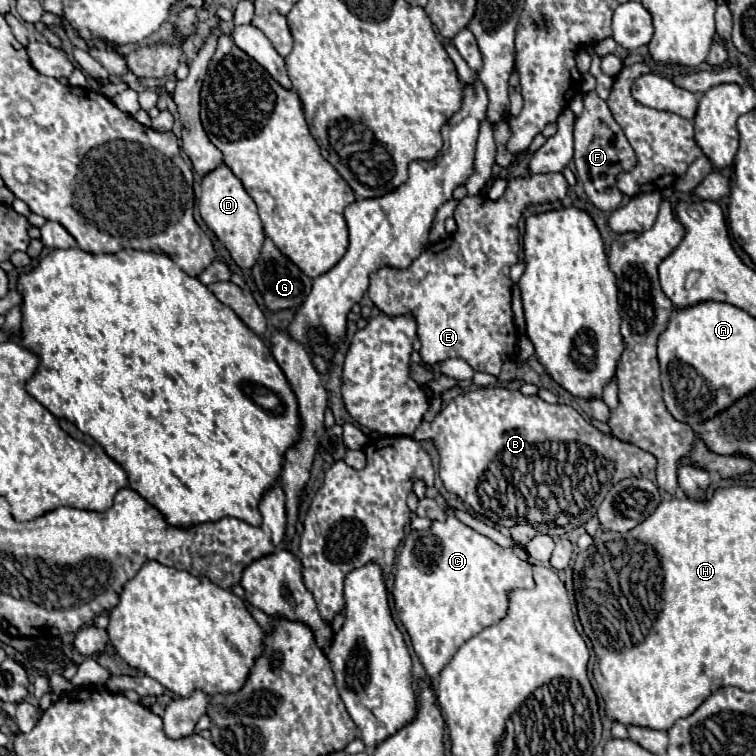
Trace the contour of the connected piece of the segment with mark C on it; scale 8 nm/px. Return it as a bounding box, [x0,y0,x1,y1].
[394,506,532,678]

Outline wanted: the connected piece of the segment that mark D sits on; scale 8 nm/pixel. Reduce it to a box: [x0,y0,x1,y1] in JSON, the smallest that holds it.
[198,164,264,268]

